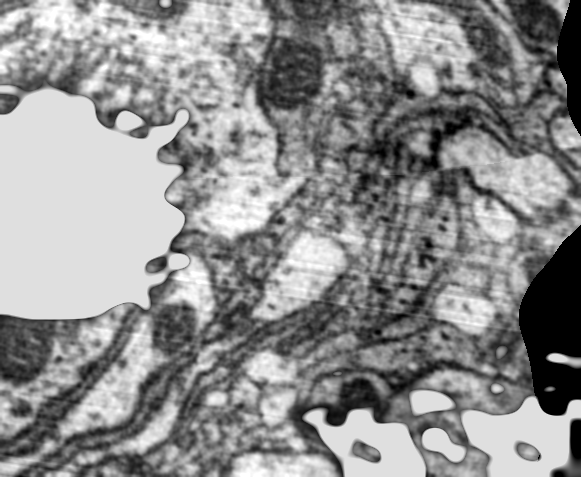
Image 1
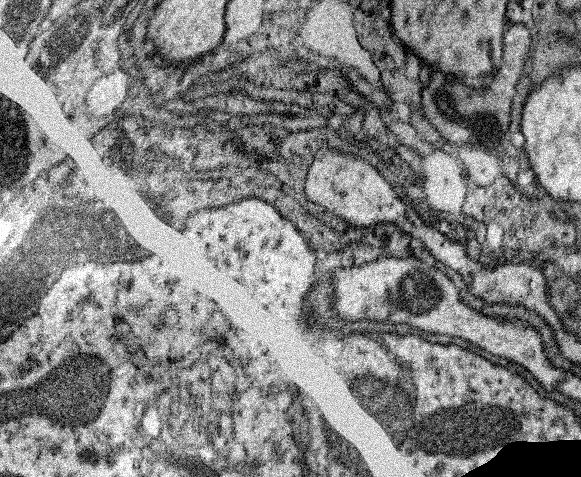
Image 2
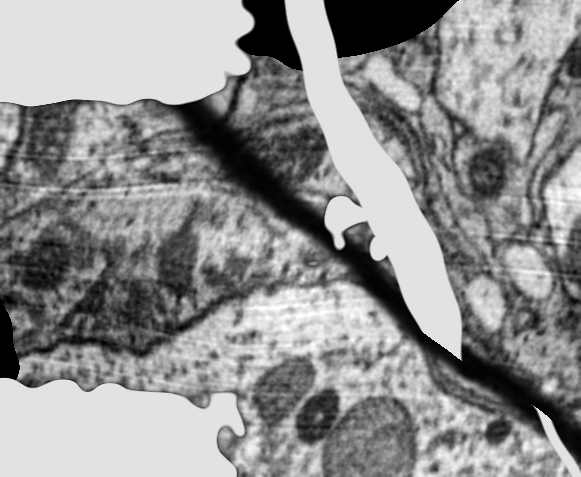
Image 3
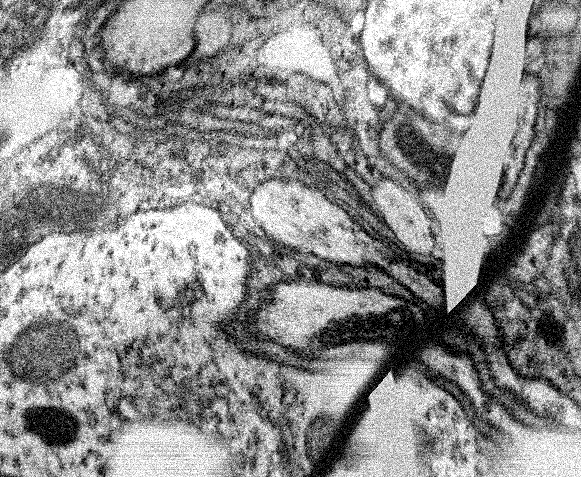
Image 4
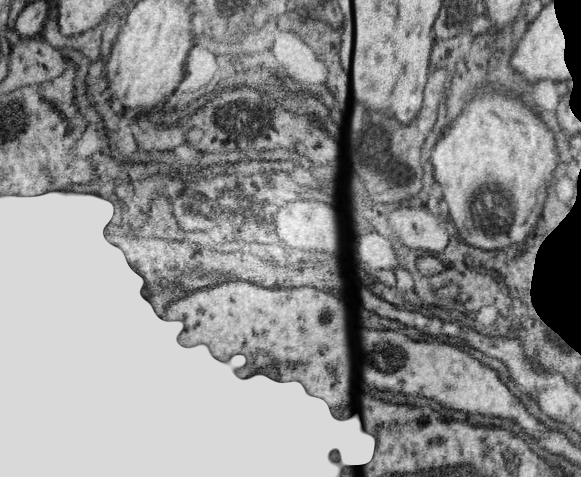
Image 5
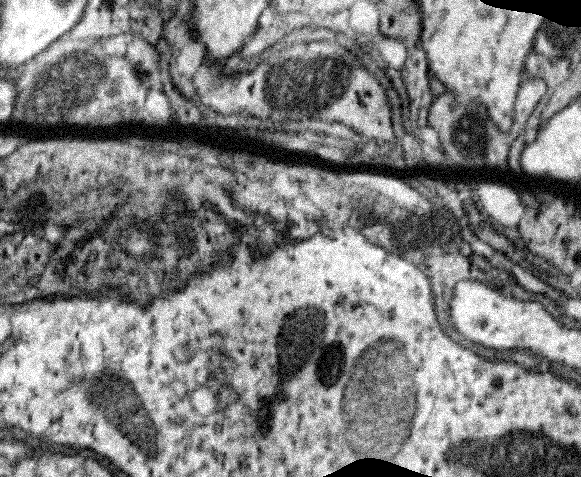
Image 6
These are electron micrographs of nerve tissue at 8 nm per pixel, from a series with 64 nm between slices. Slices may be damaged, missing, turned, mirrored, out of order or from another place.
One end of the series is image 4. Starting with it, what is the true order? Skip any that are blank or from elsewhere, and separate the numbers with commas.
4, 2, 1, 5, 3, 6

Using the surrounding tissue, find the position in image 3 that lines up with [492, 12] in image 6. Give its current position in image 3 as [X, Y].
[513, 48]

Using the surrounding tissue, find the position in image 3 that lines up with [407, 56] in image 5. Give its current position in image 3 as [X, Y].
[521, 95]

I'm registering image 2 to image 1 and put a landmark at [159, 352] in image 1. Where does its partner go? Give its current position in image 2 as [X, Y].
[456, 305]

